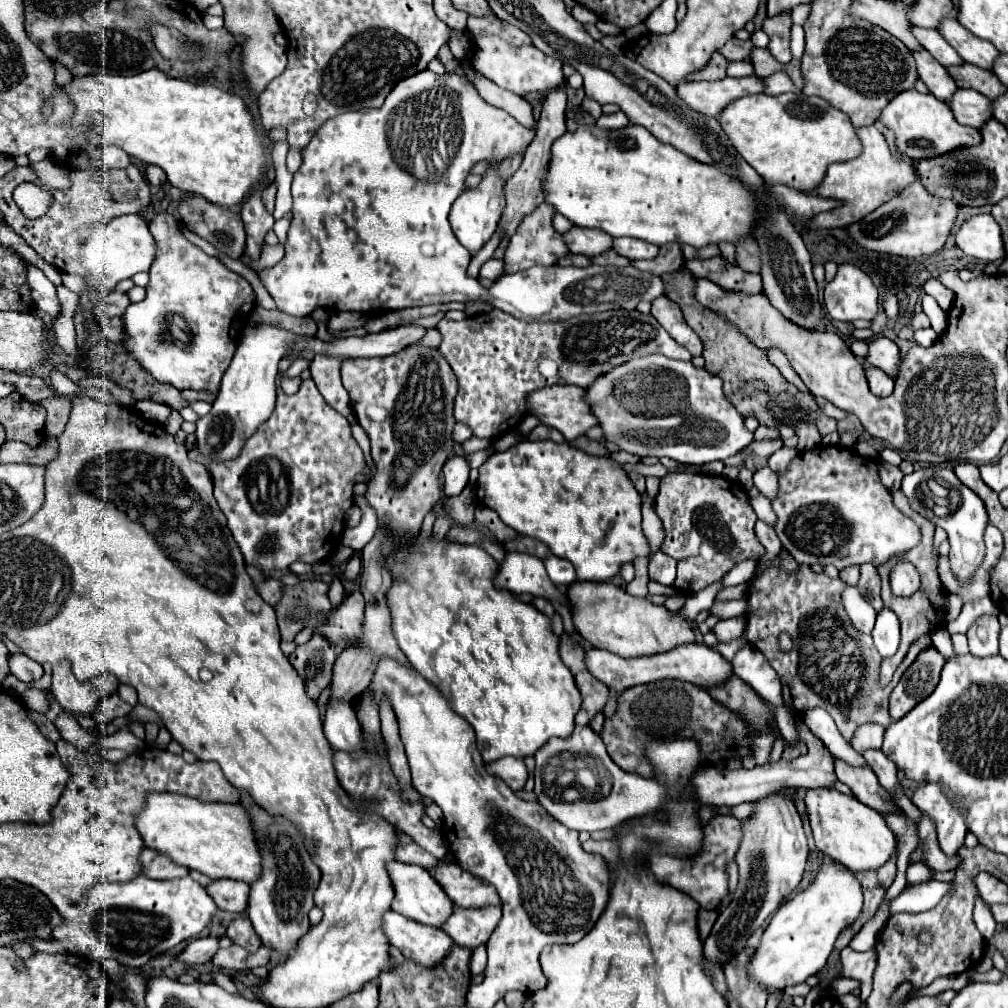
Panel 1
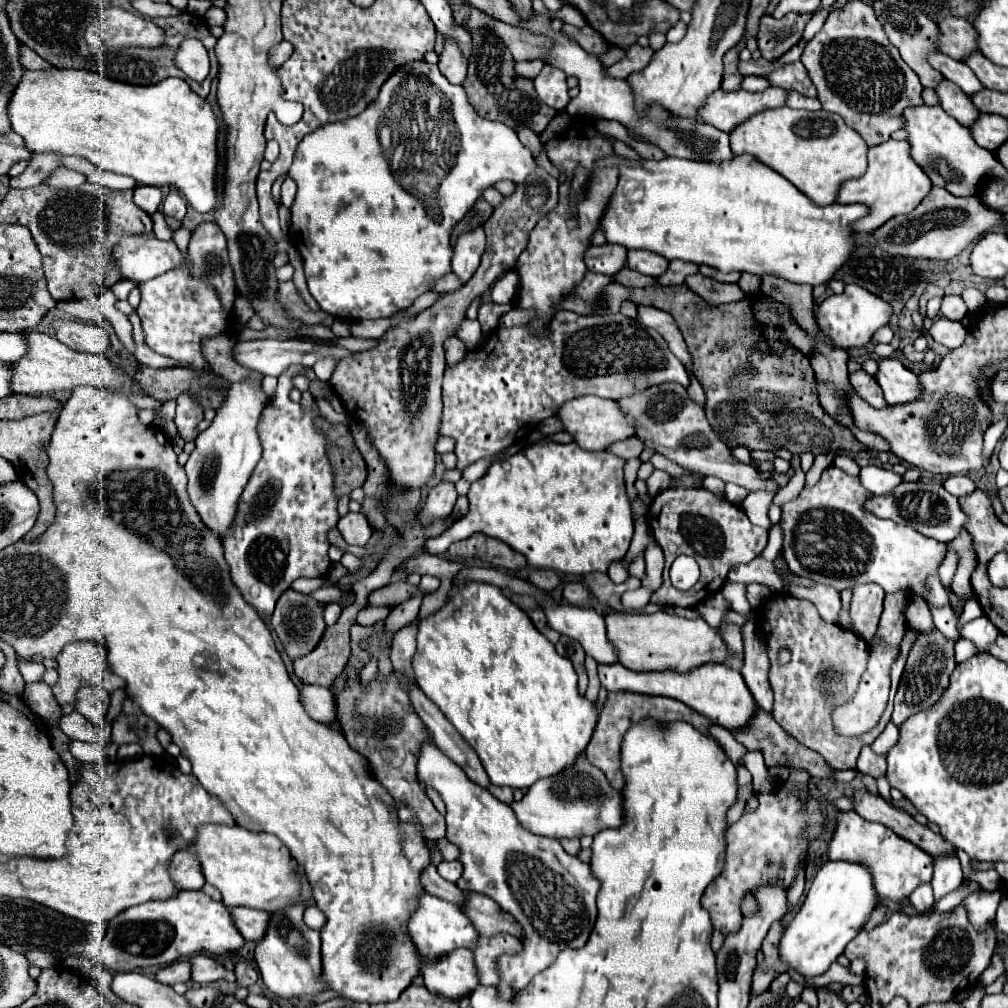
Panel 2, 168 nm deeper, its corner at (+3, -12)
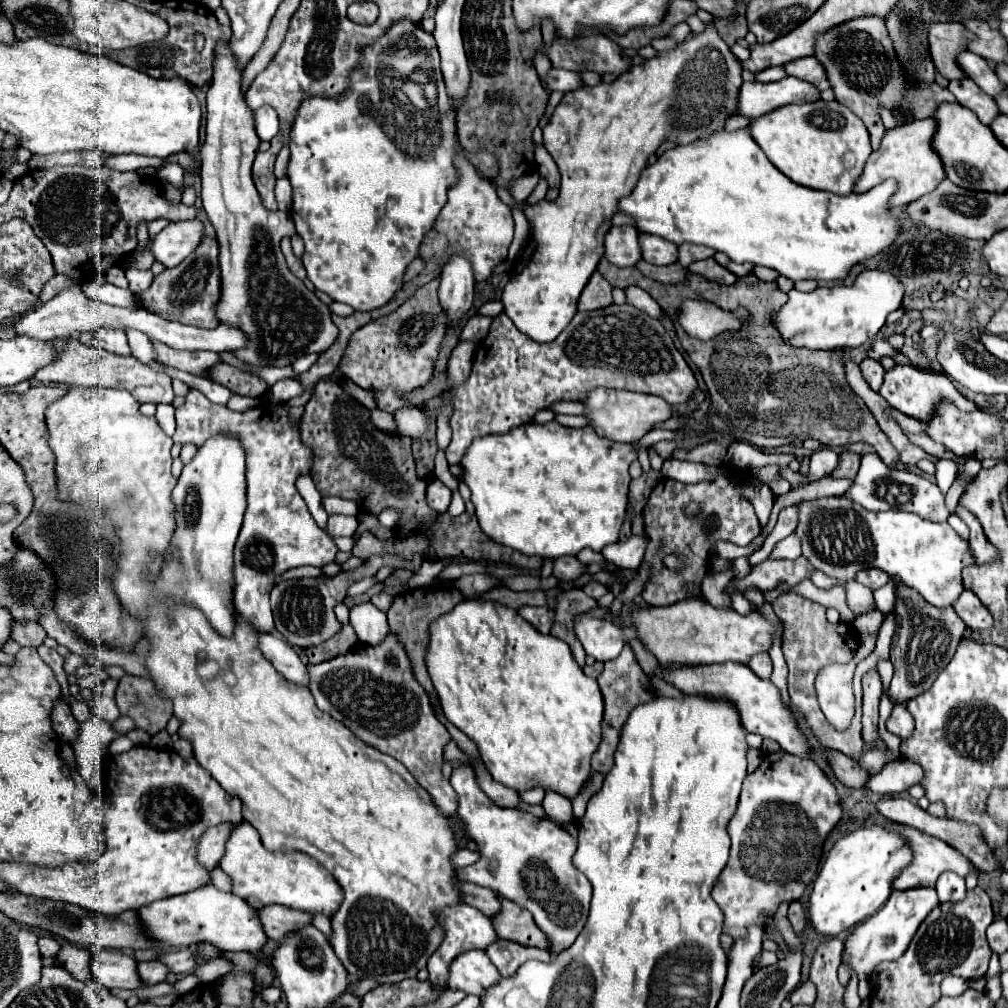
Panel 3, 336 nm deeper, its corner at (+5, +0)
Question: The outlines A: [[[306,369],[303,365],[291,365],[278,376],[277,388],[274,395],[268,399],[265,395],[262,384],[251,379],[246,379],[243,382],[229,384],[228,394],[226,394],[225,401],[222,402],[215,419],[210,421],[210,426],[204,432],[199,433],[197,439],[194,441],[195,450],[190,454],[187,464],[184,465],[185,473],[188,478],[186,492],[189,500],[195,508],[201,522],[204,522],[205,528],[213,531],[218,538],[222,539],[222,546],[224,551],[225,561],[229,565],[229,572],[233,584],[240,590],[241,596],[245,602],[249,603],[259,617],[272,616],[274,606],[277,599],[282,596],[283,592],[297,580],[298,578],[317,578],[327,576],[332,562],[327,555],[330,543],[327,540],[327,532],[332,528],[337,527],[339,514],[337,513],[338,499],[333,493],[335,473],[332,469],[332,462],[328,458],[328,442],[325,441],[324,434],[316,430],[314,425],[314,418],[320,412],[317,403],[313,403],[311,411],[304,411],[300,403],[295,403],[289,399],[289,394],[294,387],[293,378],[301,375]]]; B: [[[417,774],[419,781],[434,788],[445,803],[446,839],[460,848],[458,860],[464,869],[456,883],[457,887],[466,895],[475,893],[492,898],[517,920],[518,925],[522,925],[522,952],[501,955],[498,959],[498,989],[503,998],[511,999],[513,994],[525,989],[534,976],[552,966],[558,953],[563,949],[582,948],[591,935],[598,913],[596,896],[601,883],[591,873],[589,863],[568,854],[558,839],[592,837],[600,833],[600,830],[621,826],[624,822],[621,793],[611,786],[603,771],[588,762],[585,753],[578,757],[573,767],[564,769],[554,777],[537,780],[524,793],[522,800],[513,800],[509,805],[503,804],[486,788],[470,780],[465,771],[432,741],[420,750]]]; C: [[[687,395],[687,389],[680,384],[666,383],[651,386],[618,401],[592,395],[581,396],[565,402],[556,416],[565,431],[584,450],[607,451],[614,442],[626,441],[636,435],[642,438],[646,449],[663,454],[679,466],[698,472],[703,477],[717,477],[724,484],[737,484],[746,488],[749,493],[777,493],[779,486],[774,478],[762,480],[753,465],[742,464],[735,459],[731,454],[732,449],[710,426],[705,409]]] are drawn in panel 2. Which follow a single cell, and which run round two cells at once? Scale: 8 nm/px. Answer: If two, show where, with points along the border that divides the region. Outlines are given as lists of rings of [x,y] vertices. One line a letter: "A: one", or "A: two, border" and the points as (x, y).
A: two, border (268, 399), (256, 423), (260, 457), (241, 491), (232, 524), (221, 538)
B: two, border (507, 805), (512, 809), (516, 819), (530, 831), (557, 839)
C: two, border (618, 401), (618, 405), (631, 422), (636, 434)

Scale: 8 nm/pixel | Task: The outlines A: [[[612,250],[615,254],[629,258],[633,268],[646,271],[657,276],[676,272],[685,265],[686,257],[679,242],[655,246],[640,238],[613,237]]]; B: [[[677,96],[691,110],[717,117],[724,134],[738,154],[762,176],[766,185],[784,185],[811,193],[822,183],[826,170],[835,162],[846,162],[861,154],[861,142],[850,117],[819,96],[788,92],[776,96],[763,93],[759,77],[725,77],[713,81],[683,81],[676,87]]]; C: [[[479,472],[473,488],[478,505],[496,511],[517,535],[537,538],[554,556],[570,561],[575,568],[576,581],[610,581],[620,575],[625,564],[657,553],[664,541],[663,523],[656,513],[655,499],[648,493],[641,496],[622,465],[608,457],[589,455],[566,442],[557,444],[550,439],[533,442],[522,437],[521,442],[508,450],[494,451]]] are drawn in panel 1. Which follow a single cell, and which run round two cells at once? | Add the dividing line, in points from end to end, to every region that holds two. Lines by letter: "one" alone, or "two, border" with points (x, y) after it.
A: two, border (659, 247), (657, 254), (653, 257), (631, 260)
B: two, border (762, 93), (742, 95), (733, 99), (717, 117)
C: two, border (641, 496), (640, 525), (648, 541), (648, 548), (651, 553)

